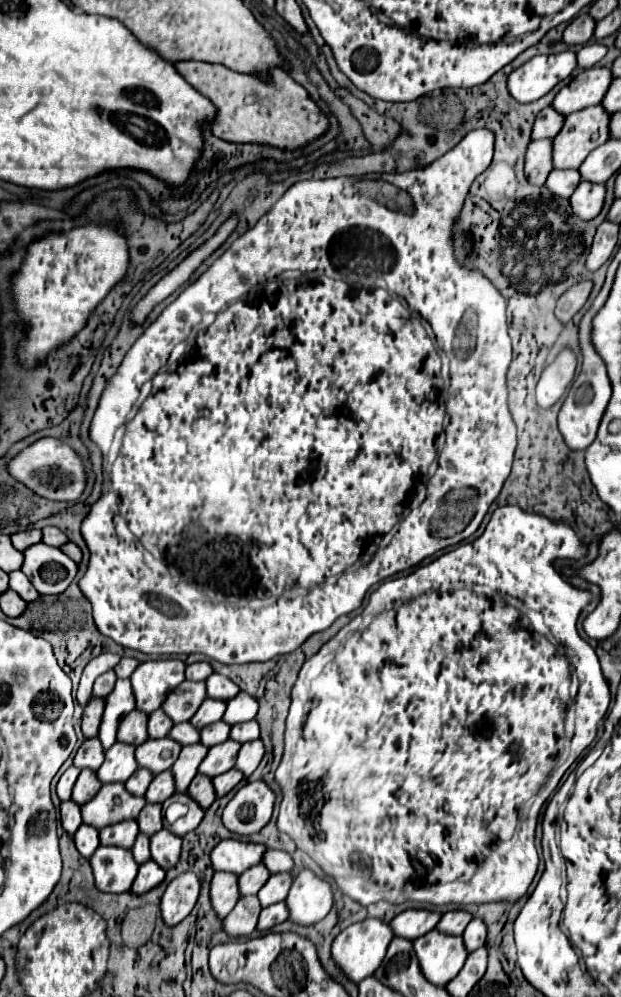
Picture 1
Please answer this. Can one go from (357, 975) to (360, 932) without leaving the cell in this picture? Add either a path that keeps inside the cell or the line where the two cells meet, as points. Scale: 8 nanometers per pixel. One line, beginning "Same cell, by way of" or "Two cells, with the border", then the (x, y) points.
Same cell, by way of (356, 954)

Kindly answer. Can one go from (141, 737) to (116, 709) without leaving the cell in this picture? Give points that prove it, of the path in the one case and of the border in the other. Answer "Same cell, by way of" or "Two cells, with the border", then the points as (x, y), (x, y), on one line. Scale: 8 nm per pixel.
Two cells, with the border (117, 742), (116, 736), (121, 721), (131, 711), (133, 711), (133, 709), (136, 708)

